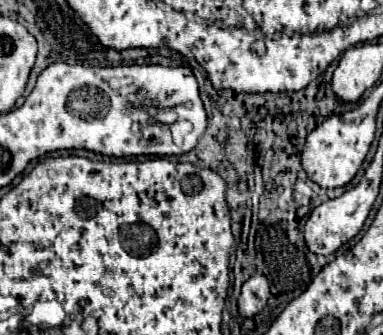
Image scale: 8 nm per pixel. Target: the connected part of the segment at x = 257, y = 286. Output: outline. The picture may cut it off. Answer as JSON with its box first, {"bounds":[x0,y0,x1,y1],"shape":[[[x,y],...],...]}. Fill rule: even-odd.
{"bounds":[238,275,270,317],"shape":[[[254,275],[242,285],[242,293],[238,297],[238,311],[242,317],[258,315],[270,297],[268,279],[264,275]]]}

